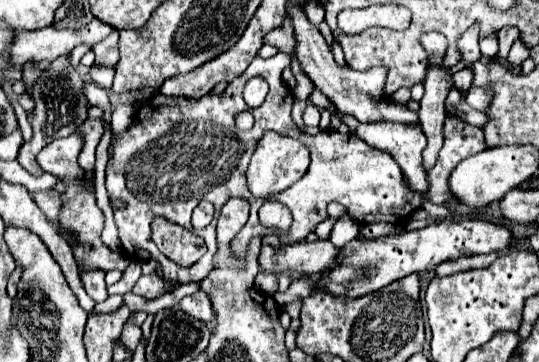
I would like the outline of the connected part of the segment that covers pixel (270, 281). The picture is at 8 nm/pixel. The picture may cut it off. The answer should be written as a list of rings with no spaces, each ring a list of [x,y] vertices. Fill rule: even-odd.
[[[260,272],[254,282],[254,287],[266,296],[273,296],[278,291],[276,277],[273,274]]]

